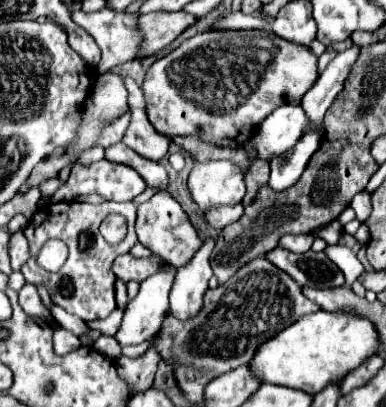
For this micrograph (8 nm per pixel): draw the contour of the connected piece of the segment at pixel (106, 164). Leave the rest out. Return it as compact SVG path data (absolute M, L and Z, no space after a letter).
M100 159L100 161L94 161L90 165L78 165L76 163L72 167L72 173L70 173L70 179L66 181L66 185L52 195L51 203L71 201L72 195L90 195L90 193L98 193L100 197L104 197L108 201L132 201L144 189L146 189L144 179L132 167L112 163L108 159Z

